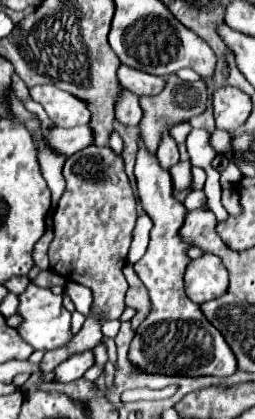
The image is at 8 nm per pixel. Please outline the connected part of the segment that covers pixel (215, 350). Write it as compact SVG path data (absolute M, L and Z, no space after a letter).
M138 137L138 155L134 165L134 177L138 187L140 203L146 211L146 215L152 219L154 227L150 231L150 245L144 253L144 257L134 263L136 275L144 283L144 287L150 293L152 301L152 313L148 319L138 327L128 359L134 365L136 373L152 373L152 375L186 375L186 377L230 377L238 371L236 357L232 349L226 345L224 337L202 317L202 311L196 303L192 303L188 297L184 297L184 269L190 263L186 245L178 237L178 229L182 227L186 207L174 199L172 195L172 177L170 173L164 173L166 169L160 167L154 153L150 153Z

